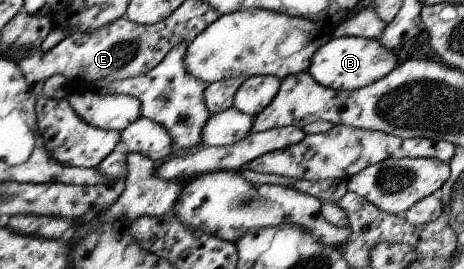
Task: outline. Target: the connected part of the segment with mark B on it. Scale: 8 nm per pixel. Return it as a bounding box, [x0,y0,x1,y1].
[308,37,397,91]

